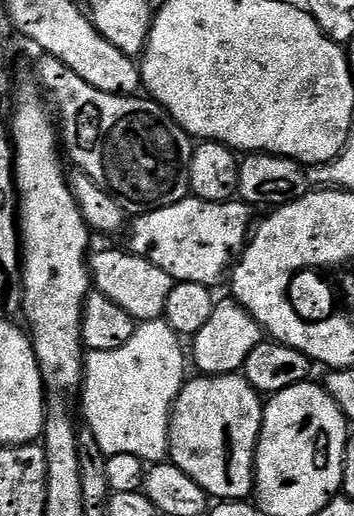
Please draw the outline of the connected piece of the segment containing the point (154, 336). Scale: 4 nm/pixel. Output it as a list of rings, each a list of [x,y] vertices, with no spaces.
[[[161,318],[143,321],[137,327],[134,338],[130,338],[126,346],[118,346],[118,350],[88,352],[85,355],[82,393],[84,392],[84,416],[88,419],[86,428],[94,434],[105,457],[134,454],[145,462],[164,462],[169,459],[168,427],[172,421],[172,406],[186,383],[186,348],[180,344],[183,344],[181,337],[176,335],[167,320]]]

